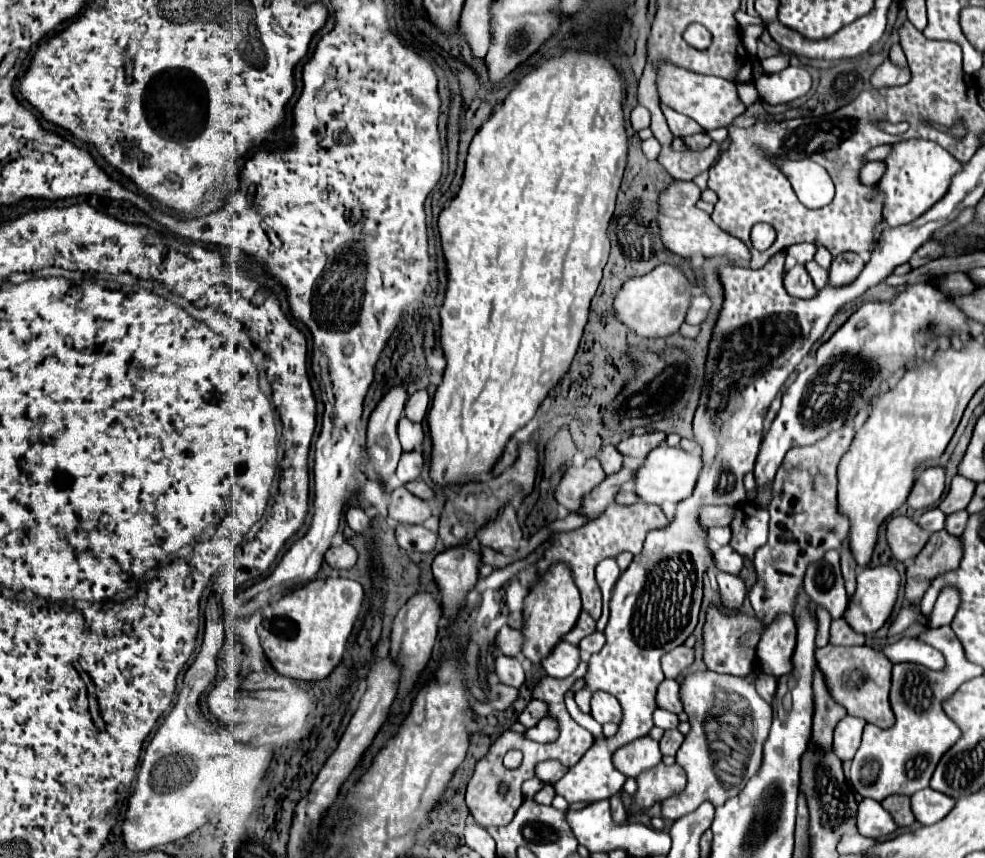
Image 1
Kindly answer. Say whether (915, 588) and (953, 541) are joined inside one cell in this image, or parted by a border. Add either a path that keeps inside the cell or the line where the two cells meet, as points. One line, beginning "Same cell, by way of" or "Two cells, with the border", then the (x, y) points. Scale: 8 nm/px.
Same cell, by way of (933, 563)

